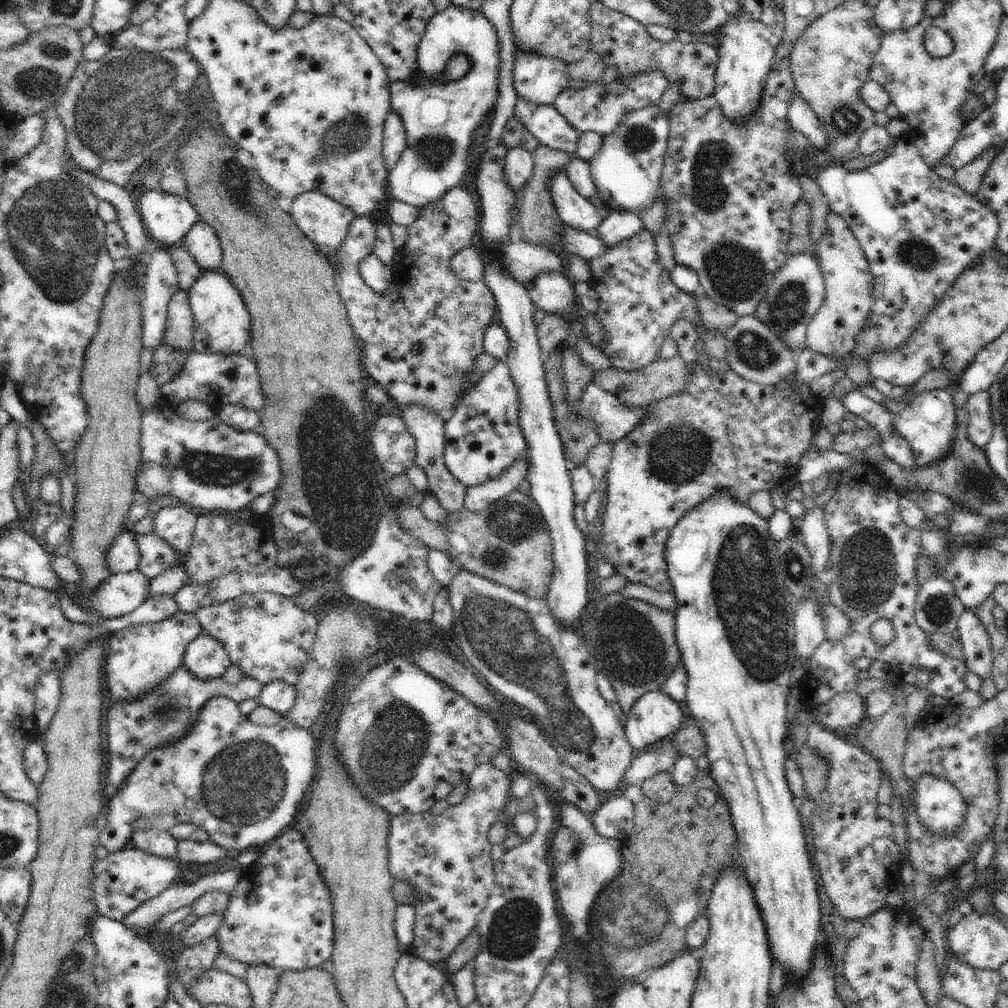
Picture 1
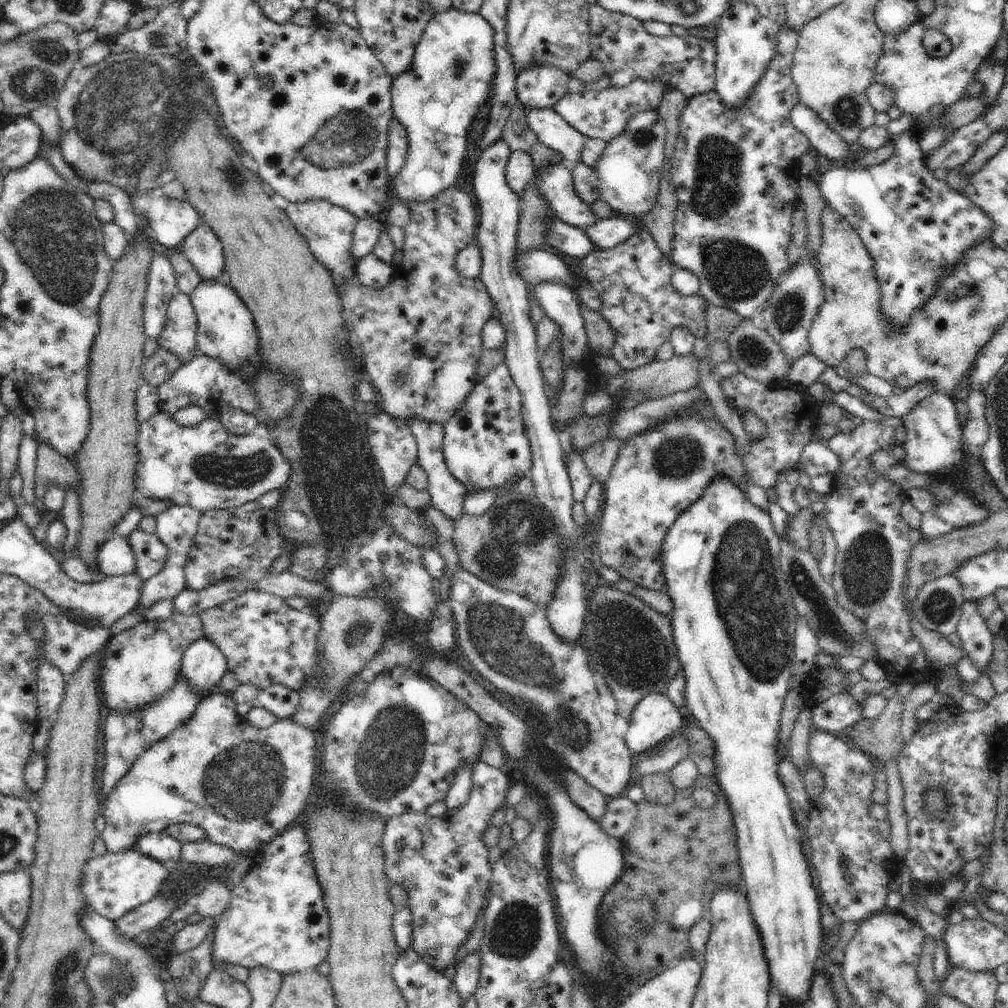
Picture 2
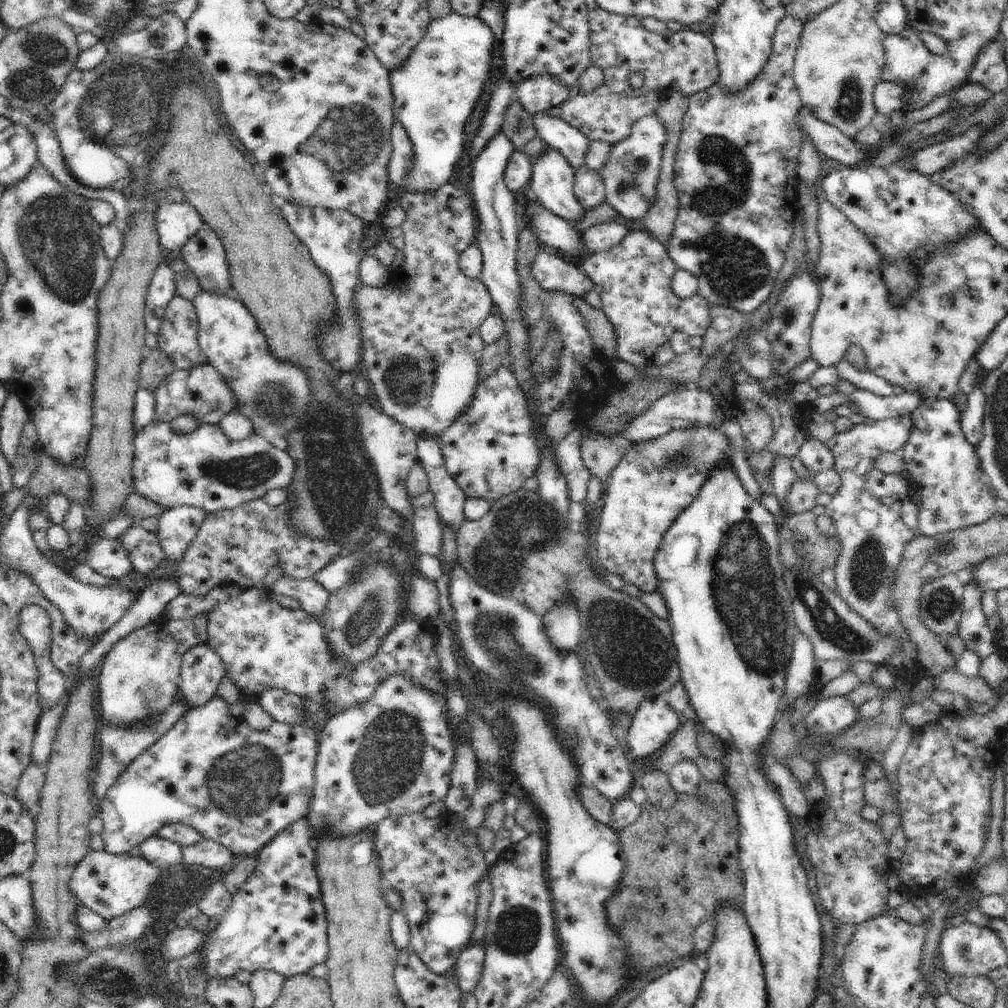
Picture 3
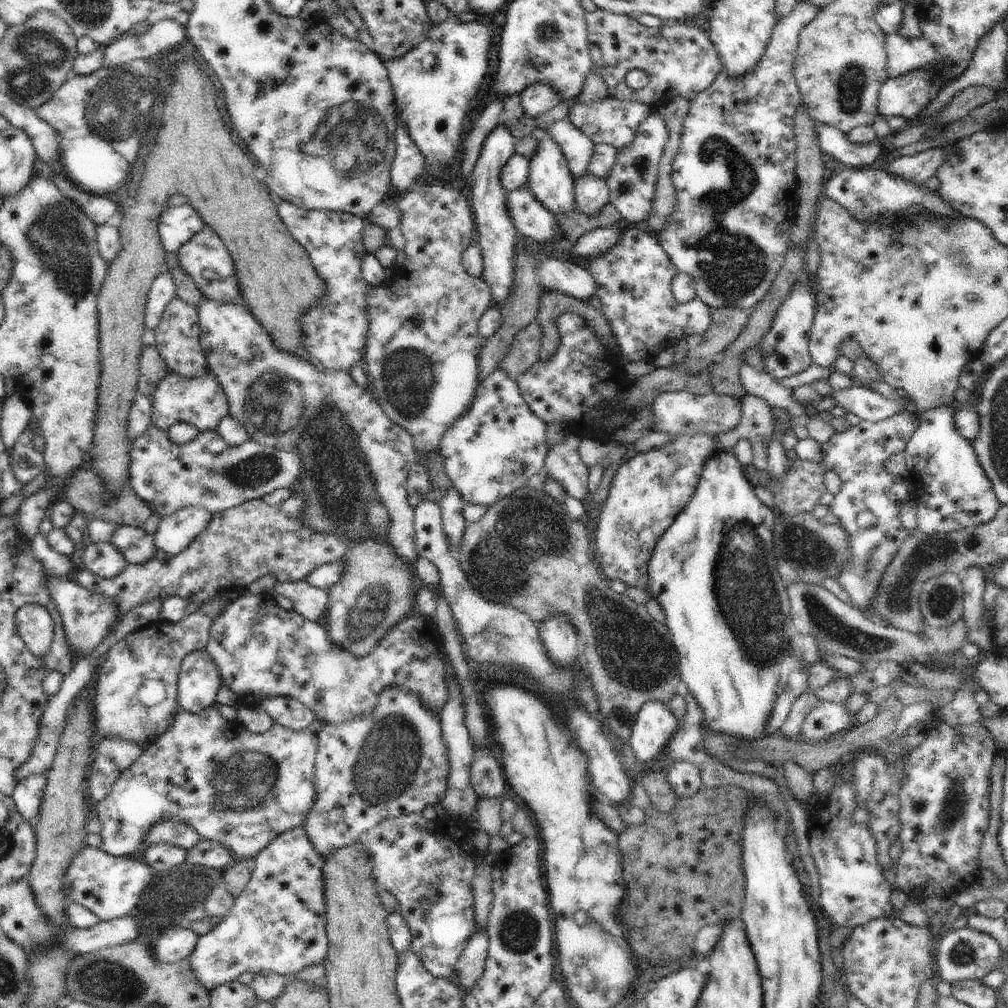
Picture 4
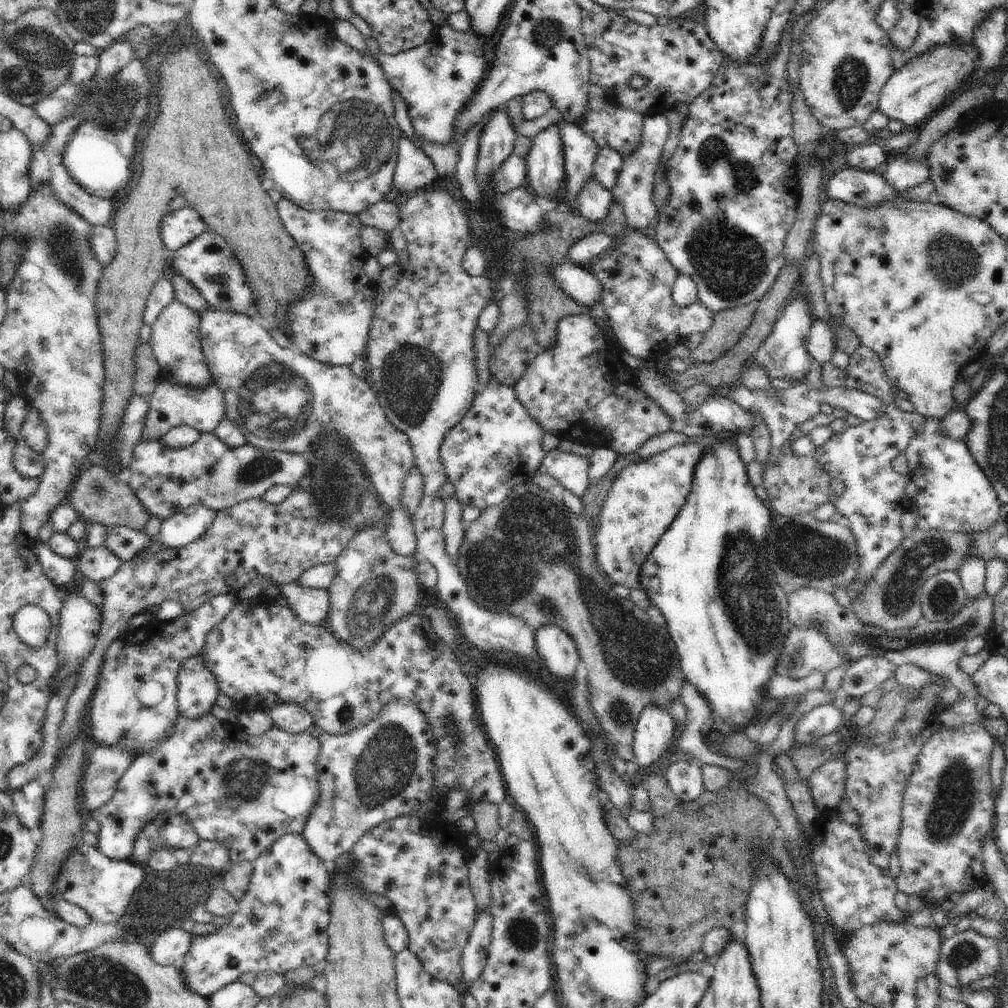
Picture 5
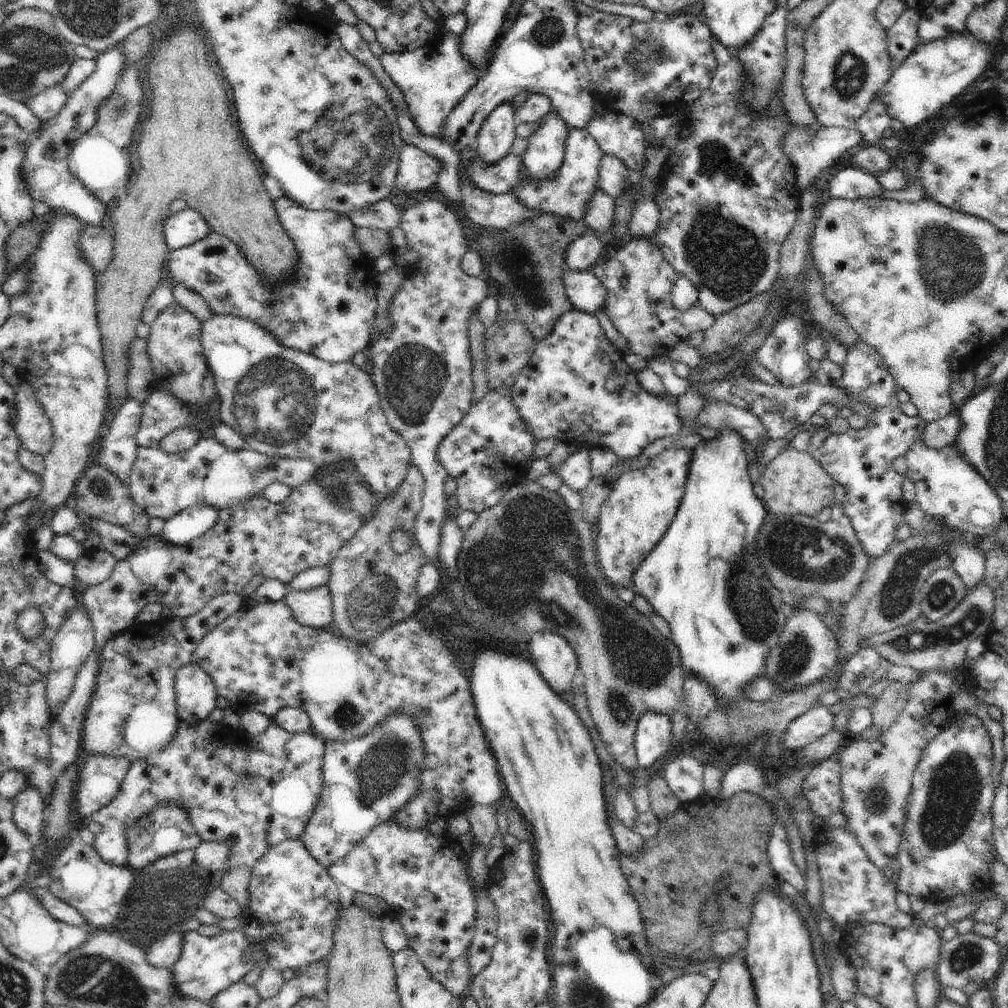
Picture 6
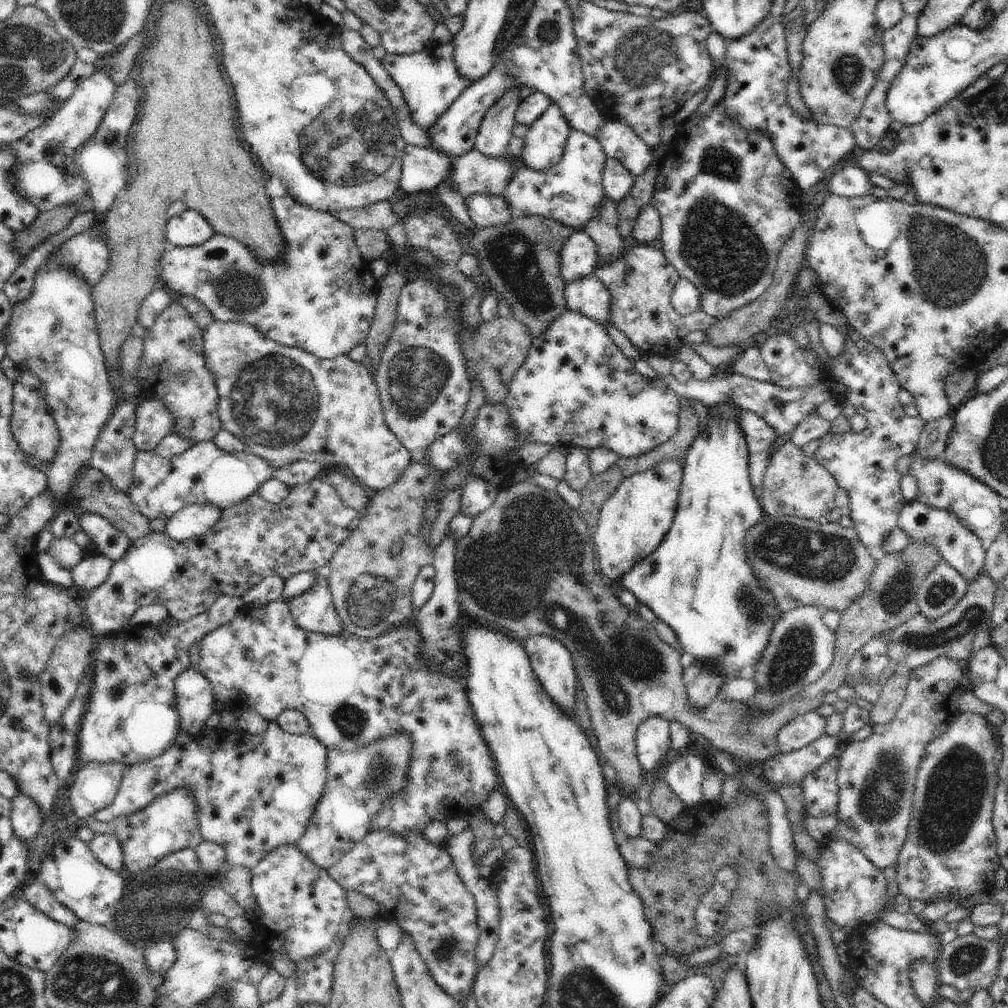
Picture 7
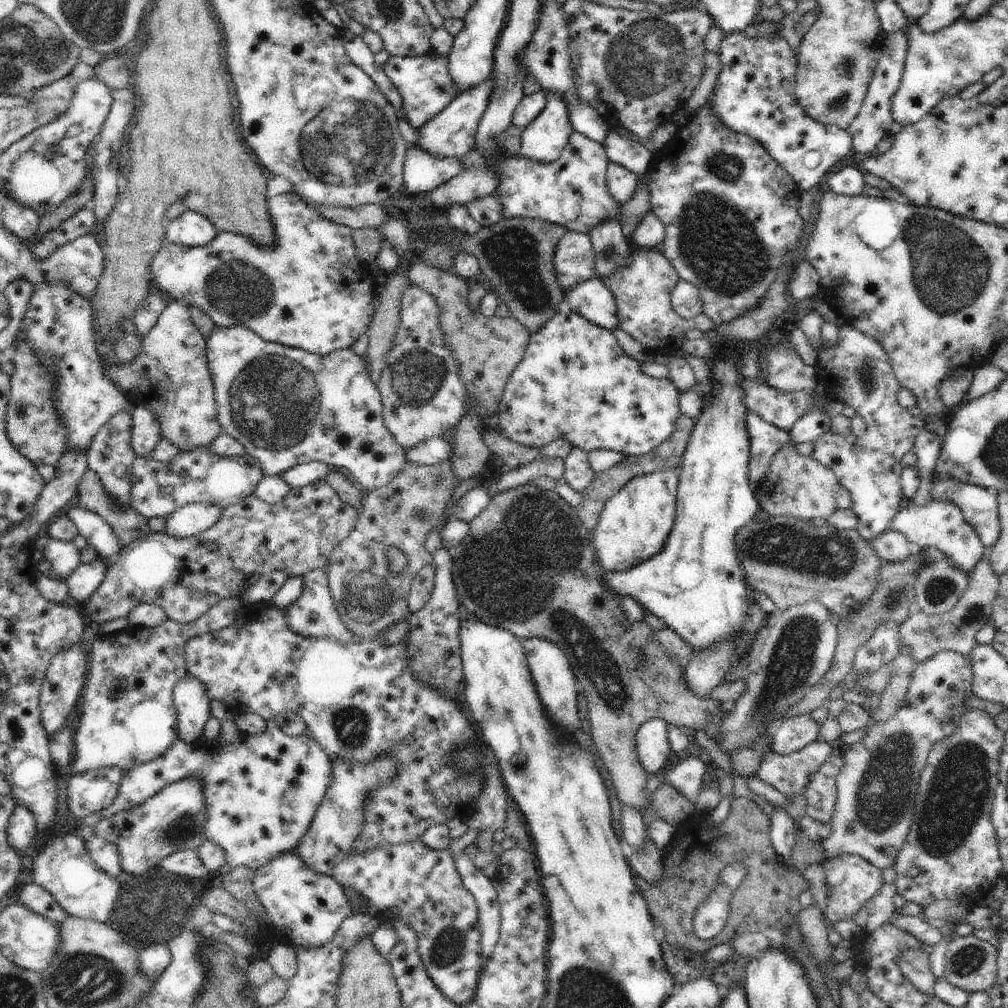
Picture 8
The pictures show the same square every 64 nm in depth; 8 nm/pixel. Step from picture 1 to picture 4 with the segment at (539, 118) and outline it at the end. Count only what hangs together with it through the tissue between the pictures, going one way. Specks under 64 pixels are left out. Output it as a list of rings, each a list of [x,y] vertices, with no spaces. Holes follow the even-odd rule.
[[[567,118],[555,122],[539,132],[547,134],[560,146],[569,165],[572,177],[576,180],[588,172],[588,166],[595,145],[580,130],[577,130]]]

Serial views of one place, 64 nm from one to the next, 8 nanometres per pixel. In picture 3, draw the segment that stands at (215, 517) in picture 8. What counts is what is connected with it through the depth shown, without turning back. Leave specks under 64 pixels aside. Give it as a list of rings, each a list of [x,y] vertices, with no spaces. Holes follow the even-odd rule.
[[[178,505],[166,509],[158,518],[158,531],[155,536],[170,565],[178,565],[182,561],[206,516],[207,513],[203,509]]]

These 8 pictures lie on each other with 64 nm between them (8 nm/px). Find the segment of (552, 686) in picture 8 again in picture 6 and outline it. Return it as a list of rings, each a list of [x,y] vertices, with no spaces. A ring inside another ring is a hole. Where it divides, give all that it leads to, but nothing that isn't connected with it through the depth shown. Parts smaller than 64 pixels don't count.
[[[541,631],[530,636],[529,660],[558,694],[566,694],[574,680],[577,655],[572,646],[558,633]]]

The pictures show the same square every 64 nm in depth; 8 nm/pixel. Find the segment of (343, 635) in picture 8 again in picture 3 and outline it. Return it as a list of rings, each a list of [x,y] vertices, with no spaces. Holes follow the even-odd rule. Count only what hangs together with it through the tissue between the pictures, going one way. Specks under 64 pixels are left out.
[[[285,575],[265,590],[268,590],[274,596],[290,596],[298,600],[301,605],[300,609],[317,619],[324,613],[326,604],[332,594],[324,586],[321,586],[314,577],[298,579]]]

